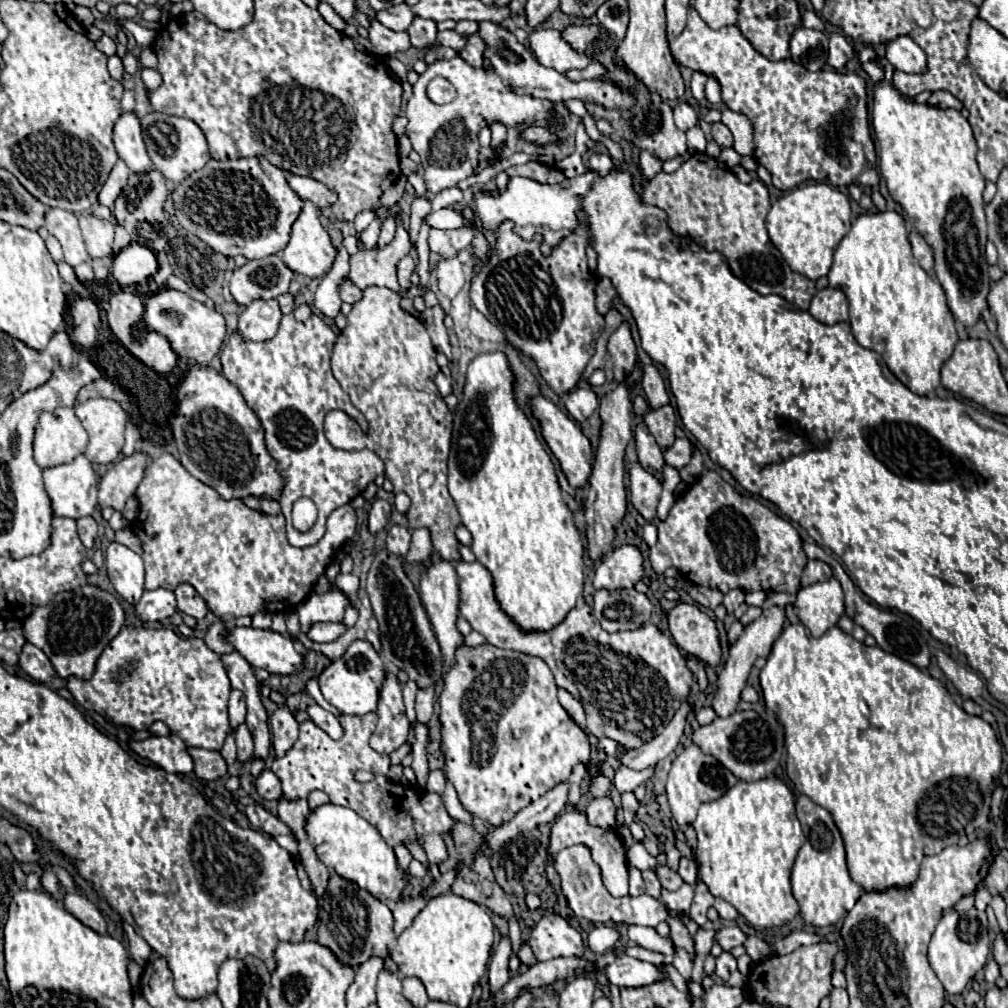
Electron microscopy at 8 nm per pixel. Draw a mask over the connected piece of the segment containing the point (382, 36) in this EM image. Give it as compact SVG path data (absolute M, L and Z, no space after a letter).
M372 20L372 28L368 32L370 32L372 50L378 56L392 56L396 52L402 52L402 50L410 48L410 38L408 38L406 32L388 30L376 20Z

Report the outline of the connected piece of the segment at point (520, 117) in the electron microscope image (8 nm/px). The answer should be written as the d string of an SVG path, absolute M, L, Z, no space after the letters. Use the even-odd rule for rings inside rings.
M454 56L452 60L436 60L428 70L418 78L414 84L414 94L406 106L406 118L408 128L406 136L412 142L412 148L422 158L422 170L424 170L424 182L428 192L438 194L444 188L452 188L458 182L472 176L474 168L478 166L478 130L484 122L502 120L506 126L526 126L526 124L544 124L548 120L556 122L556 132L560 132L560 120L552 108L552 104L546 100L536 100L532 96L518 96L512 90L508 90L500 78L490 70L474 70L470 64L466 64L460 56ZM442 76L456 88L456 98L448 104L434 104L428 94L426 86L432 78Z

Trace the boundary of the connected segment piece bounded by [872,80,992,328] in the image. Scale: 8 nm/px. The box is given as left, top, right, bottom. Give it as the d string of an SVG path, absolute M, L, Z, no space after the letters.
M886 80L874 86L874 107L872 126L876 140L880 144L880 174L886 180L888 192L904 210L904 216L912 220L914 228L934 250L934 274L944 288L948 298L948 308L952 316L962 322L966 328L974 326L982 312L988 308L988 292L992 280L988 276L986 262L986 242L988 228L984 216L984 176L978 170L976 162L976 140L968 120L958 110L942 110L928 104L906 102L900 92Z

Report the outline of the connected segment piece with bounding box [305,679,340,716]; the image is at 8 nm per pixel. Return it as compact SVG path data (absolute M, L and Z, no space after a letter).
M310 679L306 684L305 690L308 695L316 701L318 705L322 706L322 708L332 712L333 714L336 714L336 716L340 714L340 712L338 712L338 709L334 708L334 706L326 702L326 700L322 696L317 679Z

